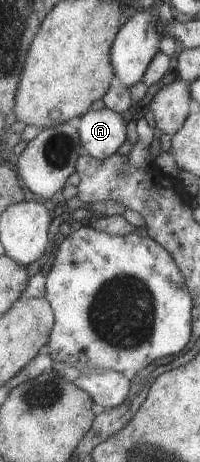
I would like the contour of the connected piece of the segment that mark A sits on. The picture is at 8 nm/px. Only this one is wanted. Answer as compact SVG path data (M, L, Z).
M102 107L76 119L80 144L93 159L102 160L116 153L126 140L126 123L121 113Z

